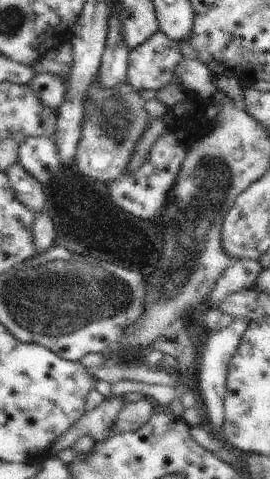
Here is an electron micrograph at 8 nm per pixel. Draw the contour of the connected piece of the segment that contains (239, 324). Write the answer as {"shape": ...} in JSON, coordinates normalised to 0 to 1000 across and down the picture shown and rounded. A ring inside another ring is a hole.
{"shape":[[[874,662],[874,666],[830,687],[781,695],[781,704],[759,718],[759,729],[748,735],[744,760],[737,766],[737,823],[767,860],[767,885],[793,898],[793,904],[811,910],[830,894],[830,818],[837,816],[837,781],[844,760],[852,758],[859,739],[885,722],[893,704],[922,676],[911,662]]]}

